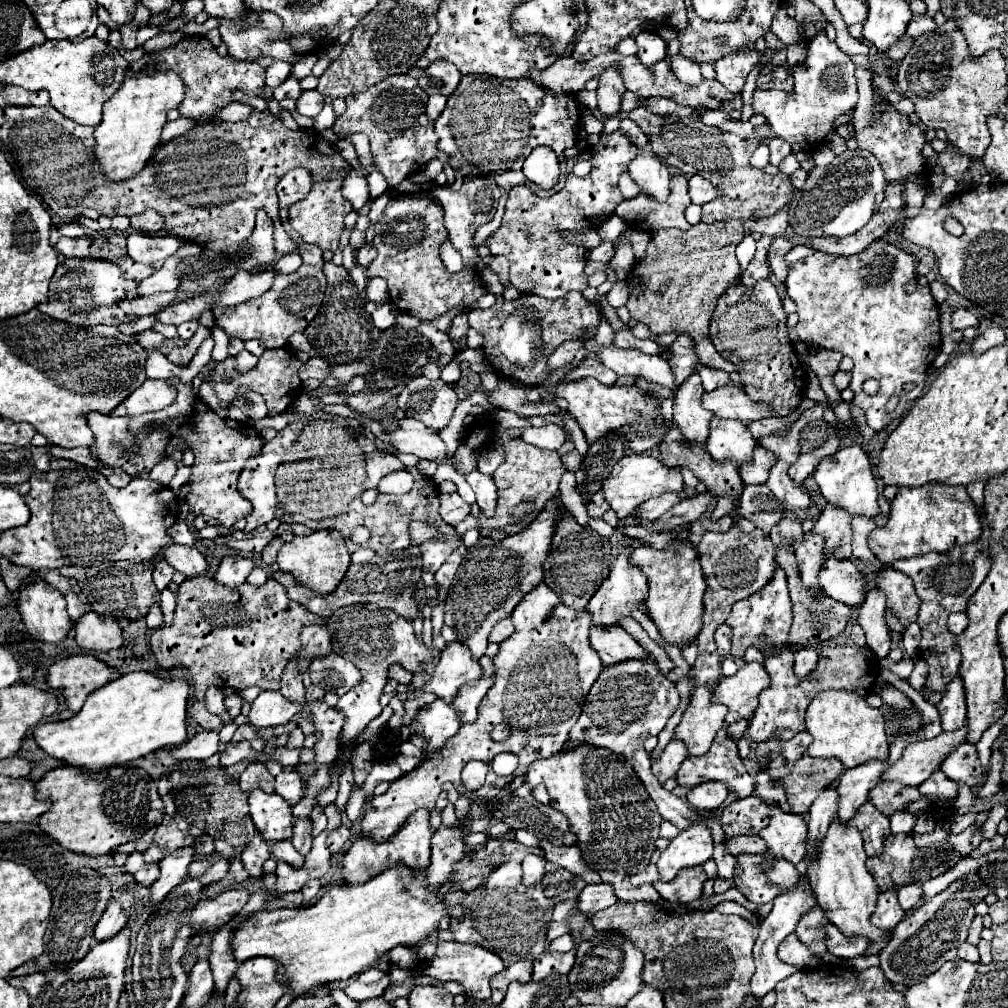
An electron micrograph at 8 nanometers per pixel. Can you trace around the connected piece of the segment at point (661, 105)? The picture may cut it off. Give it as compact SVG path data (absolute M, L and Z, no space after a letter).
M647 98L647 100L641 100L641 102L647 102L649 108L657 114L677 114L677 116L687 116L691 114L693 110L687 108L687 106L679 106L677 102L669 100L669 98Z

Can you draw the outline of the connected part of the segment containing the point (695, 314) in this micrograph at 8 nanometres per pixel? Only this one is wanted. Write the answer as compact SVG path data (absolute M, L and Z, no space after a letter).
M721 220L713 224L699 222L681 232L675 228L655 232L647 246L645 258L635 262L627 274L631 296L627 310L631 318L643 322L653 334L685 334L695 342L695 352L701 366L735 372L735 366L719 356L709 340L709 320L717 306L717 298L735 284L739 276L739 262L735 248L729 248L743 240L745 230L741 220Z

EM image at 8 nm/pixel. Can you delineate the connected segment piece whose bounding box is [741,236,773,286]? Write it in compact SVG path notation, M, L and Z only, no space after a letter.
M761 236L761 238L757 240L757 252L755 252L755 258L749 262L747 270L741 274L741 284L745 284L745 286L753 286L757 280L767 278L767 274L769 274L767 250L769 250L771 240L773 240L771 236Z

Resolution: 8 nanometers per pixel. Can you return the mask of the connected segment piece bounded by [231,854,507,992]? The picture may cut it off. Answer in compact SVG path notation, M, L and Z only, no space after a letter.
M493 854L489 860L465 856L463 860L453 862L447 882L435 888L427 884L427 870L395 864L365 884L329 886L313 906L255 912L233 932L231 946L235 960L243 962L253 956L275 958L281 964L279 978L295 992L303 992L315 984L347 980L371 968L391 948L415 946L427 938L443 918L463 918L465 906L447 904L445 894L451 888L465 894L473 892L479 882L489 878L501 860L507 858L501 854Z

